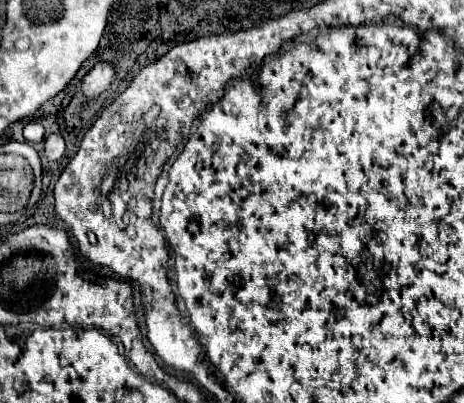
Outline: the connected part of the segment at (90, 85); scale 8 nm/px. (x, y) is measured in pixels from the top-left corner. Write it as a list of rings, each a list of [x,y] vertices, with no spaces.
[[[108,62],[96,64],[96,66],[84,76],[84,80],[82,80],[82,94],[84,94],[86,98],[96,98],[96,96],[100,96],[100,94],[110,86],[112,78],[114,78],[114,68],[112,68],[112,64],[108,64]]]

